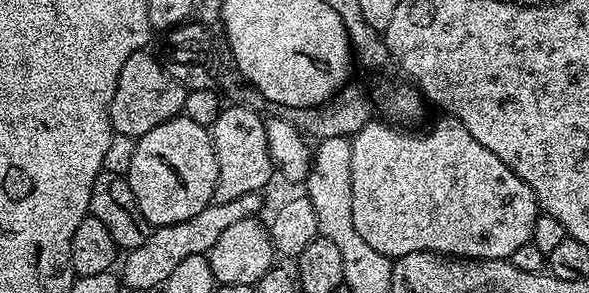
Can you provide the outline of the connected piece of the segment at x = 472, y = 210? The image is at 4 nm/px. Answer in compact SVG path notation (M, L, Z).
M443 115L440 118L440 121L433 122L431 129L425 130L424 133L402 133L401 130L394 129L394 127L399 128L394 124L386 125L383 121L372 119L365 127L361 127L361 131L357 131L355 136L350 138L351 170L353 171L353 227L357 227L361 239L365 239L365 243L369 243L373 251L392 259L409 255L410 252L433 252L448 254L455 258L510 259L513 251L517 251L517 247L525 247L525 243L531 240L535 219L540 216L541 210L533 191L516 173L509 171L509 167L505 167L505 163L501 163L501 159L497 159L493 151L481 147L481 143L477 143L477 139L469 135L465 123L461 123L456 117Z

